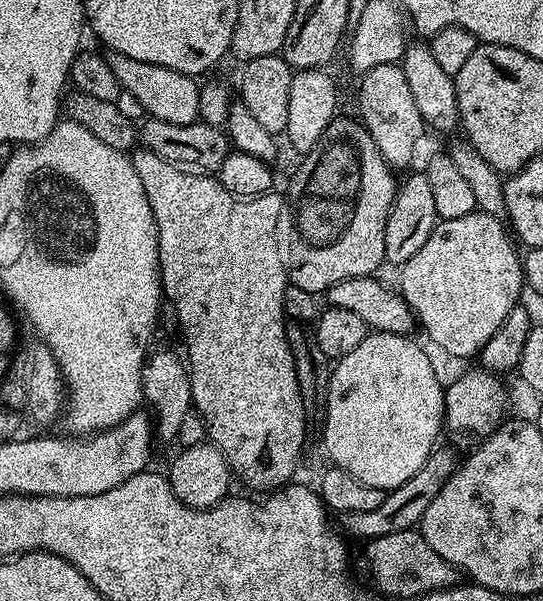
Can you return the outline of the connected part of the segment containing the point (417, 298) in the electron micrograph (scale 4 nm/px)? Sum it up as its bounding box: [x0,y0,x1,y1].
[400,212,524,358]

